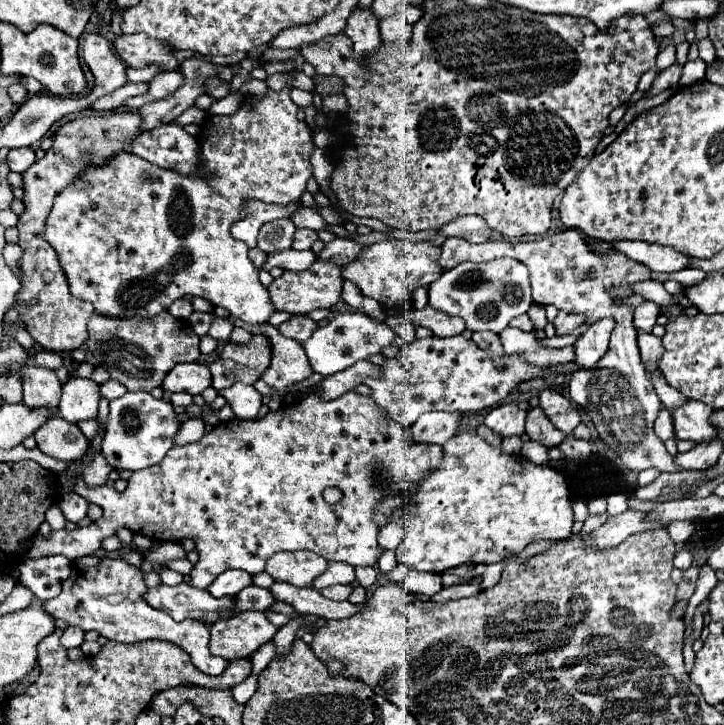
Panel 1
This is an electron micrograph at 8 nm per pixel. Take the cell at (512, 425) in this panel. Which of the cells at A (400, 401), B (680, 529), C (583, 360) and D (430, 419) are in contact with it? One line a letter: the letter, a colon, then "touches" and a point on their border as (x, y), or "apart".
A: touches (496, 405)
B: apart
C: apart
D: apart

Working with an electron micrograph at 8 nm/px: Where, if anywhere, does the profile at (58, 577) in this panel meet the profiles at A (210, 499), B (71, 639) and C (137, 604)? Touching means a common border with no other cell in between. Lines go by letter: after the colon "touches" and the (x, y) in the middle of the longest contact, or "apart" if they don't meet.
A: touches (49, 556)
B: apart
C: touches (62, 584)

